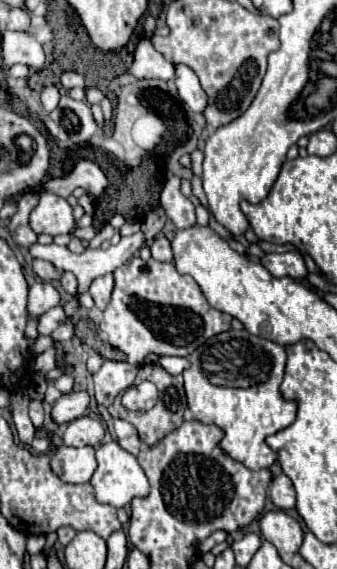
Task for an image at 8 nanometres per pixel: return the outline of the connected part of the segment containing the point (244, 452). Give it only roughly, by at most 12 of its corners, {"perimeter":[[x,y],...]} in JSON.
{"perimeter":[[229,329],[189,355],[193,417],[269,469],[297,403],[283,345]]}

